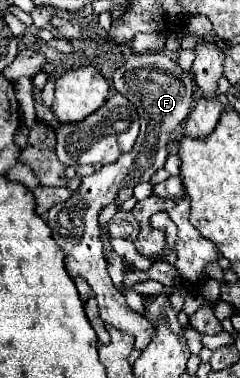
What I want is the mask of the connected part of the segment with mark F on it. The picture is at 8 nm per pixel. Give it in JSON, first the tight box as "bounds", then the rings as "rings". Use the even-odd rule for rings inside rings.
{"bounds":[48,52,194,350],"rings":[[[148,52],[148,54],[130,54],[130,56],[126,58],[126,62],[114,72],[114,76],[112,76],[112,86],[114,86],[120,94],[124,94],[124,96],[136,106],[136,110],[138,110],[138,114],[140,114],[140,124],[142,124],[142,128],[140,128],[140,138],[136,140],[136,146],[132,148],[132,152],[122,154],[120,160],[116,160],[114,164],[102,166],[98,172],[94,172],[94,174],[90,174],[90,176],[84,176],[84,178],[82,178],[82,184],[80,184],[80,190],[78,190],[70,200],[52,206],[50,212],[48,212],[48,226],[52,226],[52,238],[56,240],[56,244],[58,244],[58,246],[64,250],[64,254],[66,254],[66,270],[68,270],[68,274],[70,274],[72,278],[76,278],[76,276],[86,278],[88,284],[90,284],[90,288],[92,288],[92,292],[96,294],[98,306],[100,306],[100,318],[102,318],[106,324],[112,324],[112,326],[116,326],[118,330],[124,330],[124,332],[132,334],[132,336],[136,338],[134,348],[142,350],[142,348],[146,348],[146,346],[150,344],[150,340],[154,338],[156,328],[154,328],[154,324],[152,324],[146,316],[134,312],[134,310],[126,304],[124,296],[114,288],[114,284],[112,284],[112,280],[110,280],[110,276],[108,276],[108,270],[106,270],[104,254],[102,254],[98,214],[100,214],[100,210],[102,210],[108,202],[112,202],[112,200],[116,198],[116,194],[118,194],[118,190],[120,190],[122,186],[130,186],[130,188],[132,188],[132,186],[136,186],[138,182],[148,182],[150,176],[152,176],[158,168],[164,168],[164,162],[166,162],[166,158],[168,158],[168,140],[170,140],[170,134],[186,120],[186,116],[188,116],[190,108],[192,108],[194,84],[192,74],[190,74],[190,72],[184,72],[170,56],[166,56],[166,54],[162,54],[162,52]]]}

